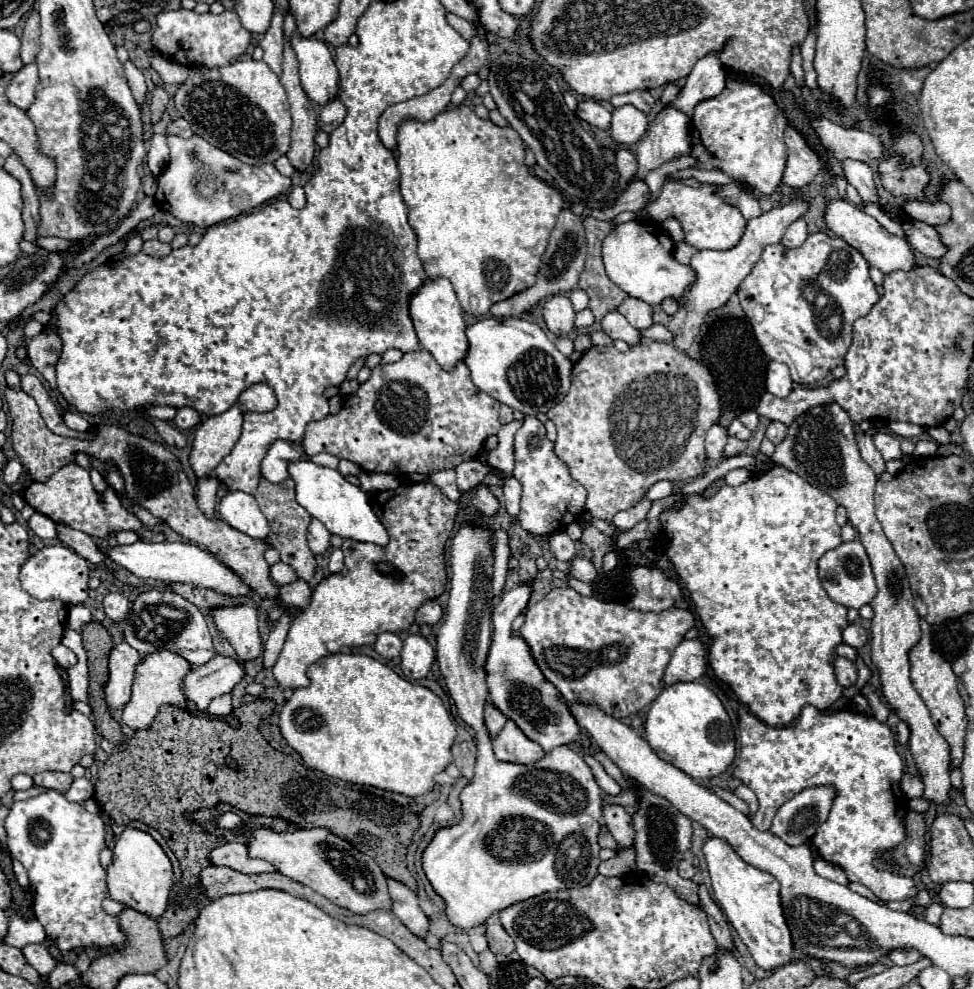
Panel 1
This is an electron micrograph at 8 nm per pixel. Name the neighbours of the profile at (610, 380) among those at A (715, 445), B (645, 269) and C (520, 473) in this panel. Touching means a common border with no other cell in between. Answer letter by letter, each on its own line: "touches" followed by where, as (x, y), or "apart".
A: touches (704, 441)
B: apart
C: touches (571, 475)

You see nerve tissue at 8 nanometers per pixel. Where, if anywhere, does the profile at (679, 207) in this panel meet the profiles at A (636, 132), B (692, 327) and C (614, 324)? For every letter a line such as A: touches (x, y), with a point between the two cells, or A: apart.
A: apart
B: touches (730, 247)
C: apart

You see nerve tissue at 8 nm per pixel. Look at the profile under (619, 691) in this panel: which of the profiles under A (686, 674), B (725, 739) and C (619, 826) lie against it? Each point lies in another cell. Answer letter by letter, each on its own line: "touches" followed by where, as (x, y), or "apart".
A: touches (668, 662)
B: touches (654, 699)
C: apart

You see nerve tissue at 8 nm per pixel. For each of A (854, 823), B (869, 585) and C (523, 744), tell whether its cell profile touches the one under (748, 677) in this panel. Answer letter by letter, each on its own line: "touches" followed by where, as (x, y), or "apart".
A: touches (782, 725)
B: touches (821, 582)
C: apart

